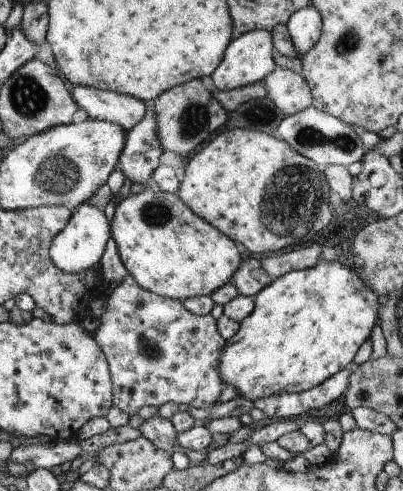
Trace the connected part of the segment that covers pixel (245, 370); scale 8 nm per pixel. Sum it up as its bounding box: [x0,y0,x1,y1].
[219,260,378,403]

